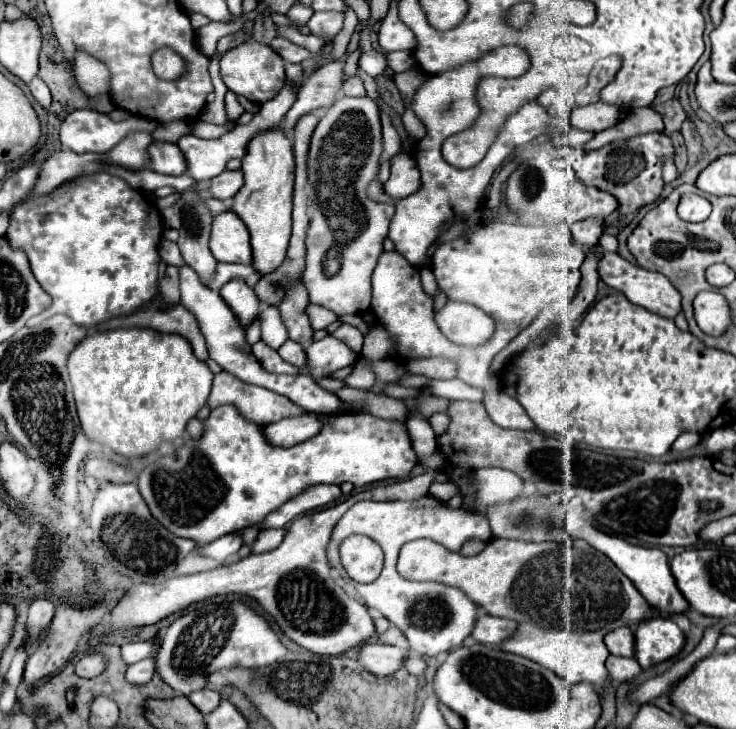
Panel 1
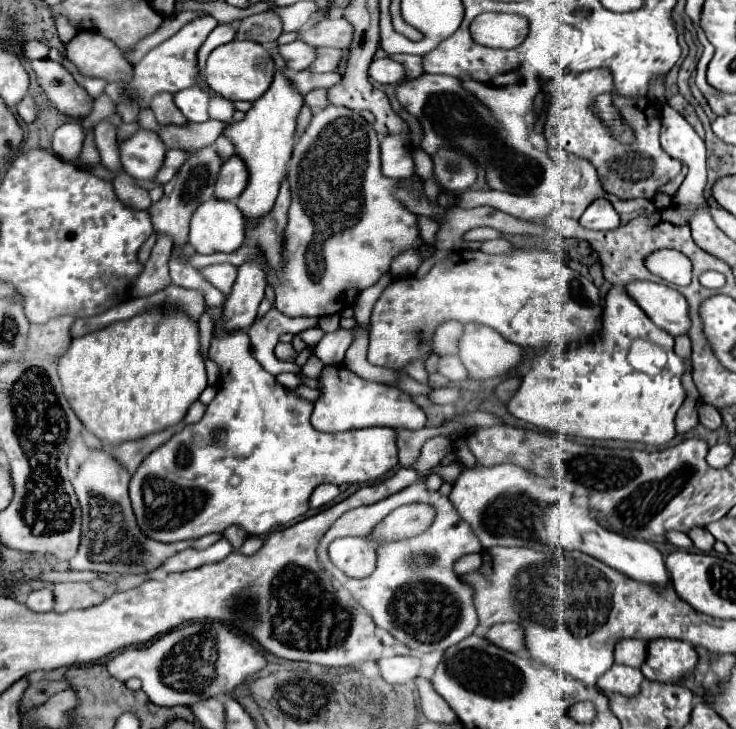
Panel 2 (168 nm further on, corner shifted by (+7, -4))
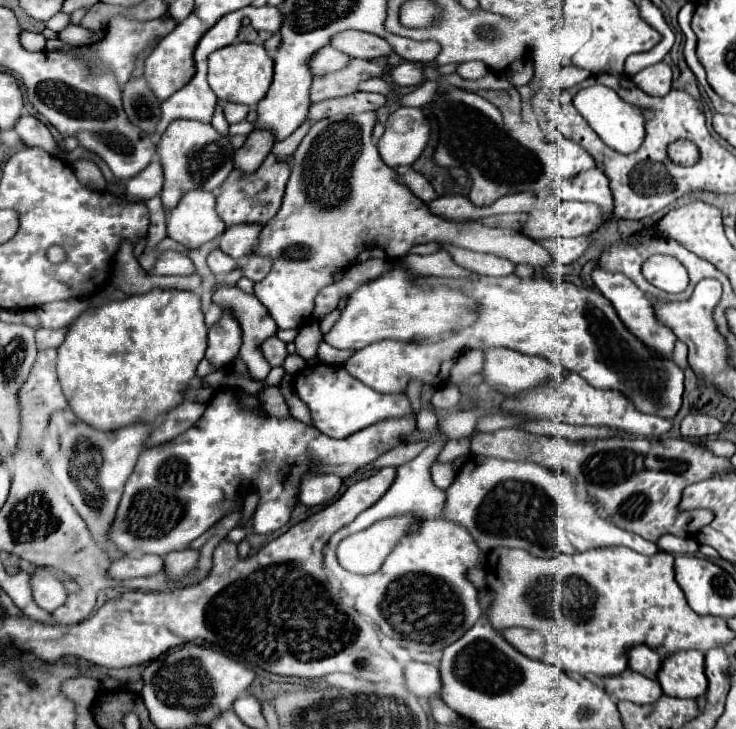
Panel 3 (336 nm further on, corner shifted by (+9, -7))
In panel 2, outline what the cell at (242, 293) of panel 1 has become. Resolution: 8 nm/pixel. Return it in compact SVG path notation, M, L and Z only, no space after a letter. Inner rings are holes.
M216 264L210 268L204 268L202 274L224 294L230 296L230 288L234 286L236 280L236 268L232 264Z

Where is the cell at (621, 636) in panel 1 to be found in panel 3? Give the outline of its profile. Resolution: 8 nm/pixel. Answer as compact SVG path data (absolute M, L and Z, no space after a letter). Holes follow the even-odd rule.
M638 645L630 651L630 669L646 675L648 679L656 679L664 657L656 655L656 651L648 649L646 645Z

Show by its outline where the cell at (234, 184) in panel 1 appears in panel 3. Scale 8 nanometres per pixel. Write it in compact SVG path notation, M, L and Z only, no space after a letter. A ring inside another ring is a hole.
M254 129L248 139L246 145L242 149L236 151L234 159L236 159L236 167L242 169L244 173L252 173L260 167L260 163L264 161L264 157L270 153L274 145L274 135L266 129Z

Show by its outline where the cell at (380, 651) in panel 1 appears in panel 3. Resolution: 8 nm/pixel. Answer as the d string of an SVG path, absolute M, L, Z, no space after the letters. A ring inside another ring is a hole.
M408 663L404 671L408 689L424 699L434 699L440 697L442 693L442 679L440 671L436 665L426 665L426 663Z

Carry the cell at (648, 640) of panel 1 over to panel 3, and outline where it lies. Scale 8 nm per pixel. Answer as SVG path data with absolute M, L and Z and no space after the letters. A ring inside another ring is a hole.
M680 651L664 659L658 673L664 695L680 699L696 699L706 693L708 679L704 675L704 655L700 651Z

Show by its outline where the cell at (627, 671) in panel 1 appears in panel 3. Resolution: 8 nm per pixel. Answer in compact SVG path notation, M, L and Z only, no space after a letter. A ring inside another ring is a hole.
M624 671L616 677L606 679L606 691L618 701L632 701L638 705L648 705L660 699L662 687L658 681L648 679L636 671Z

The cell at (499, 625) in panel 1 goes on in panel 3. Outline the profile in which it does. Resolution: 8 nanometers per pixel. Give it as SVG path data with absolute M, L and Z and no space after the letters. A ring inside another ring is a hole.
M512 627L504 631L504 637L508 643L512 643L520 653L524 653L530 659L542 659L544 655L544 639L538 631L524 629L524 627Z

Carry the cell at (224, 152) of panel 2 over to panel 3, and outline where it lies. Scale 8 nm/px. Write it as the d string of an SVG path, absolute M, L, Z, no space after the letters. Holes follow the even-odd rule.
M218 103L214 107L214 115L212 115L212 125L222 131L222 135L228 135L228 121L224 117L224 109L222 109L222 103Z

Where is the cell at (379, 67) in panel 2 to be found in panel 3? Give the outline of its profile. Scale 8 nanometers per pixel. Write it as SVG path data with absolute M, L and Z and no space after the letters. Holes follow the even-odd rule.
M400 63L394 69L390 69L392 83L400 87L420 85L424 83L424 65L422 63Z

